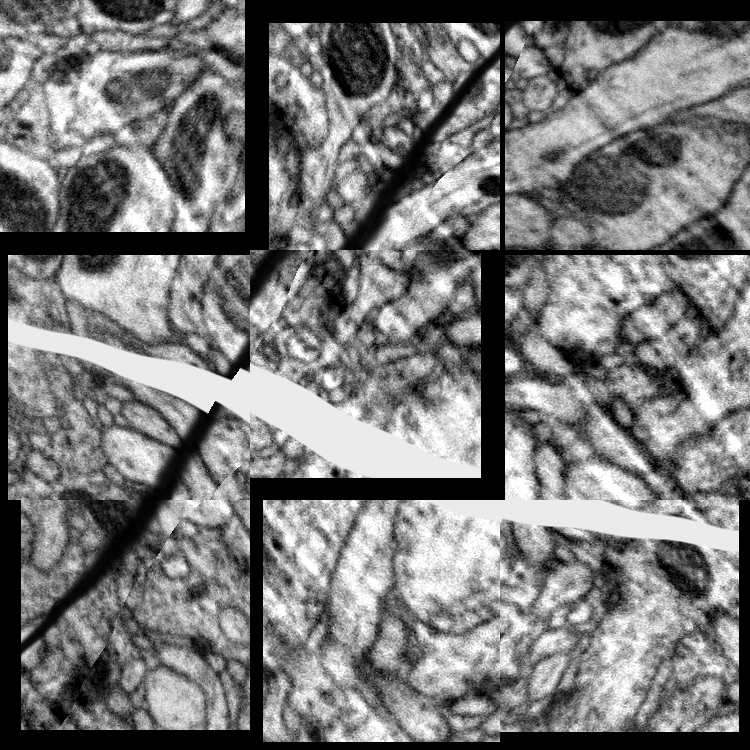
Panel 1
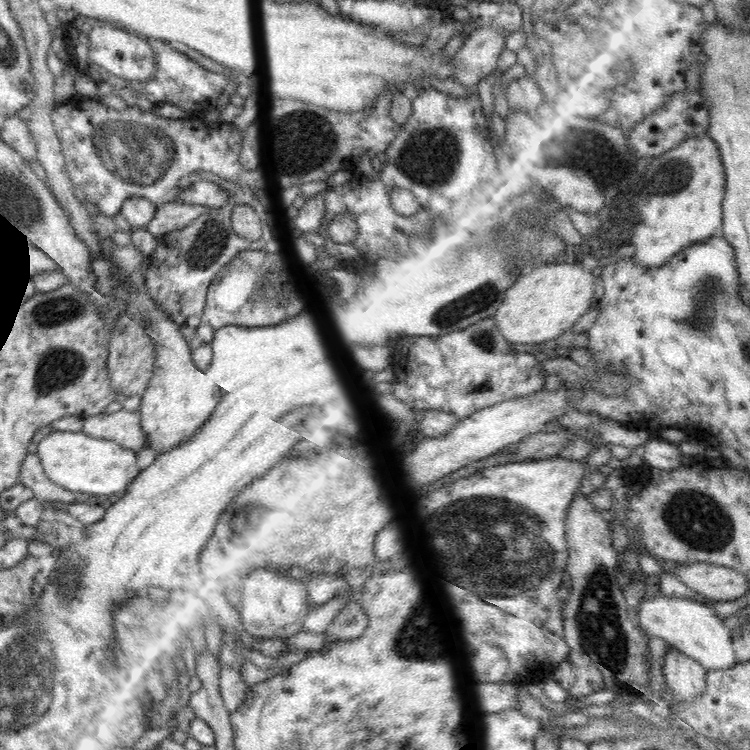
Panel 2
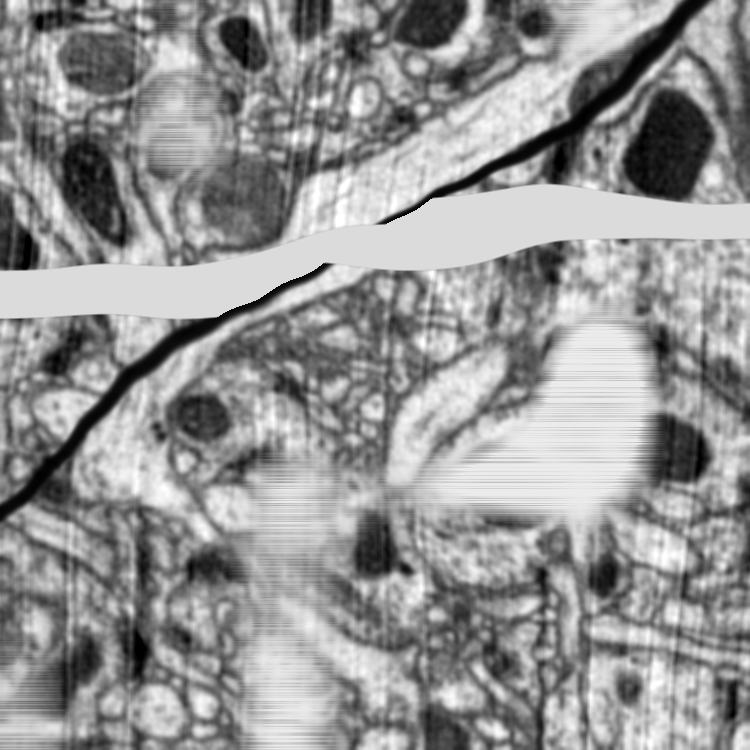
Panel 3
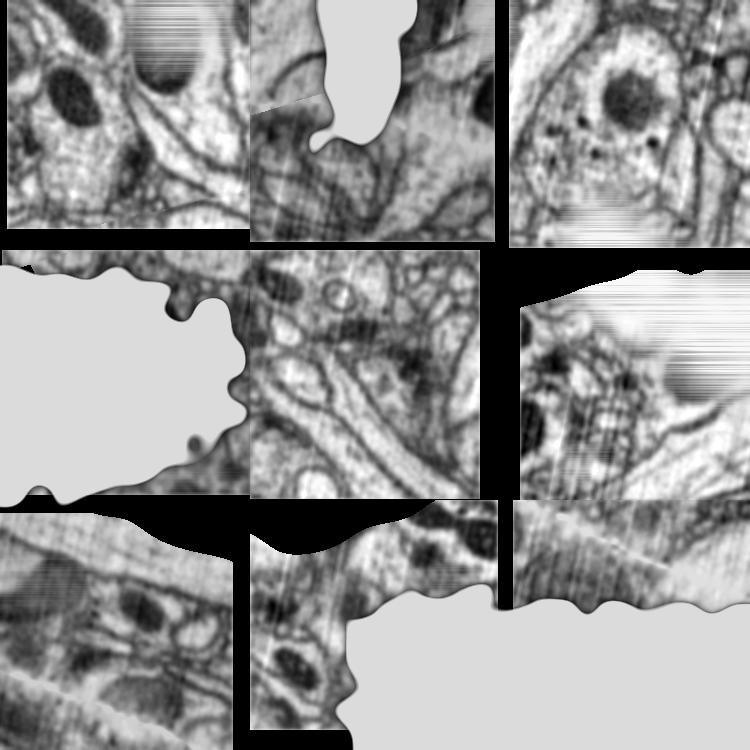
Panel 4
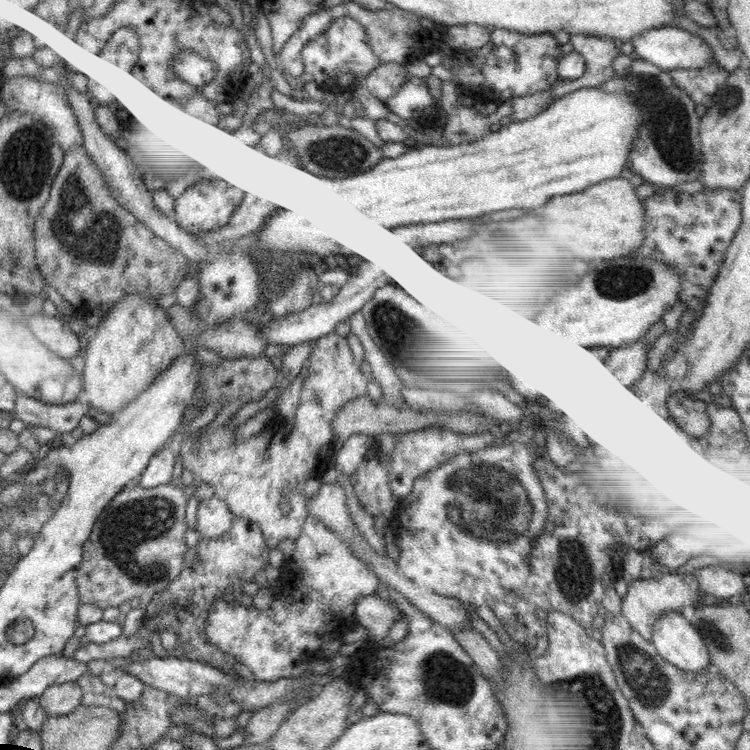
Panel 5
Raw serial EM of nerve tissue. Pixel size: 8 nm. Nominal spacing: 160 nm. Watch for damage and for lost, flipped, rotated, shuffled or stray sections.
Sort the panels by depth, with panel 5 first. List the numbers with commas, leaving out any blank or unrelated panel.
5, 2, 3, 4, 1

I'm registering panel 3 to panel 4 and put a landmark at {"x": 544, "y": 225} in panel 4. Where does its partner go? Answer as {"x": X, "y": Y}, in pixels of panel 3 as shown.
{"x": 442, "y": 596}

